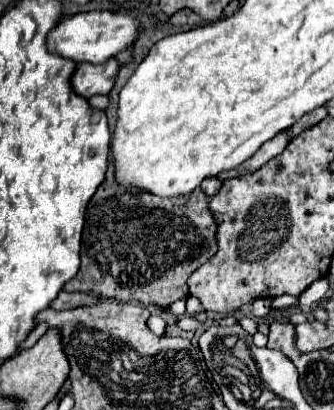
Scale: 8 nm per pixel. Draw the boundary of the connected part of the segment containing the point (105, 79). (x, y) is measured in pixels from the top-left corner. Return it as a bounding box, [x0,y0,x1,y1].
[72,58,122,96]

